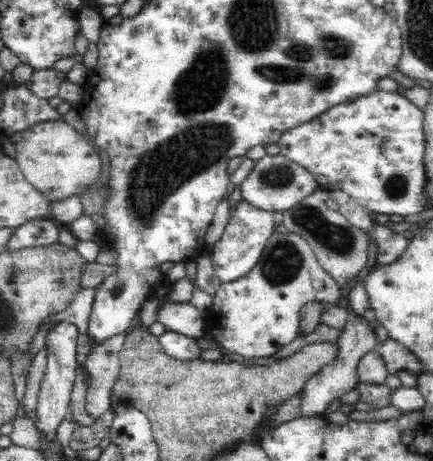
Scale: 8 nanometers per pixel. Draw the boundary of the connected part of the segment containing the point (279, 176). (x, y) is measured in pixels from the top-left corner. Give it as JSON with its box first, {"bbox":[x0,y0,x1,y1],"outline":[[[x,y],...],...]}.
{"bbox":[241,156,318,214],"outline":[[[264,156],[255,162],[254,170],[241,183],[243,198],[250,205],[260,210],[282,214],[283,211],[296,206],[303,198],[318,188],[317,180],[304,167],[296,165],[284,156]]]}

